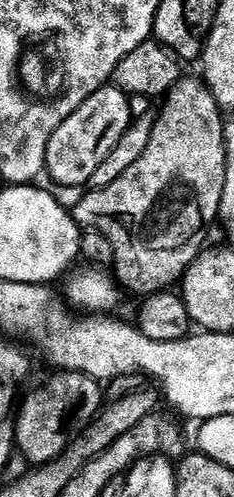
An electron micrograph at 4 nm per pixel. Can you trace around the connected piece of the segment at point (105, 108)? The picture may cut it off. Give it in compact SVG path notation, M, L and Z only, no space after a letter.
M108 83L98 89L77 111L60 123L47 141L45 173L59 185L83 185L103 165L103 160L119 145L119 140L131 125L131 105L128 94Z

